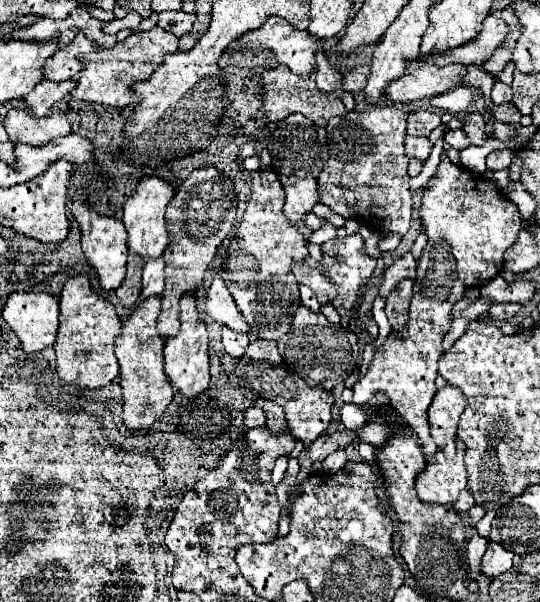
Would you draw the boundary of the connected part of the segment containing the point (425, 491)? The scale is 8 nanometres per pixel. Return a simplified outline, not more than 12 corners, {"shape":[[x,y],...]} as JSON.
{"shape":[[457,439],[455,459],[443,451],[417,477],[419,499],[473,507],[467,489],[465,445]]}

